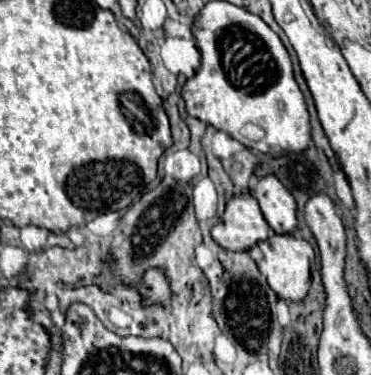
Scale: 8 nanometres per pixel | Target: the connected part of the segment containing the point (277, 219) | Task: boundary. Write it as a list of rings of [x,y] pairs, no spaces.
[[[273,173],[257,181],[253,195],[275,233],[293,233],[297,225],[297,205],[291,191]]]

